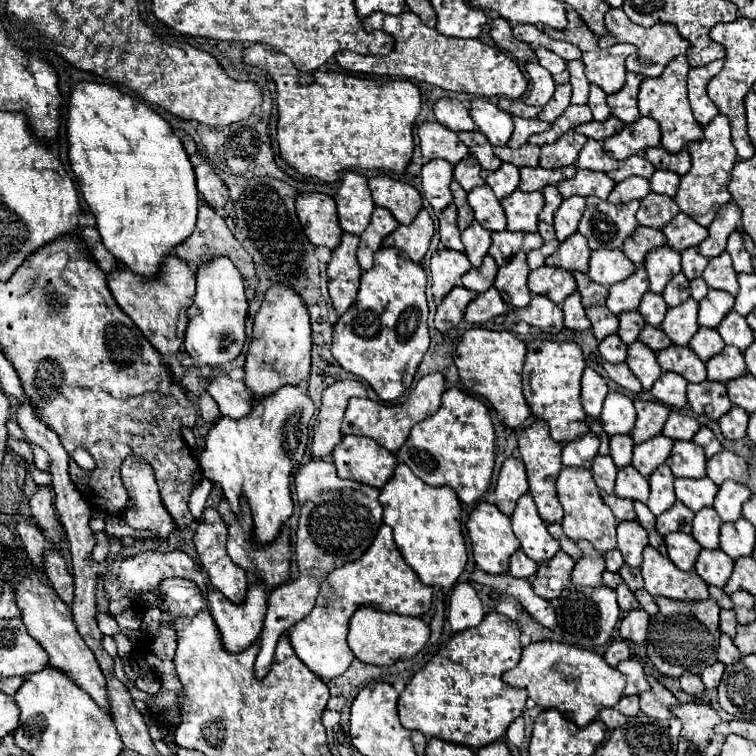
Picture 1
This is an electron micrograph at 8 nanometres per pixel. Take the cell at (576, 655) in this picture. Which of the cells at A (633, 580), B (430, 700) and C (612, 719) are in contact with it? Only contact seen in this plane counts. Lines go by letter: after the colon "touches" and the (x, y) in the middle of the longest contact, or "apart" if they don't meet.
A: apart
B: touches (510, 669)
C: touches (604, 707)

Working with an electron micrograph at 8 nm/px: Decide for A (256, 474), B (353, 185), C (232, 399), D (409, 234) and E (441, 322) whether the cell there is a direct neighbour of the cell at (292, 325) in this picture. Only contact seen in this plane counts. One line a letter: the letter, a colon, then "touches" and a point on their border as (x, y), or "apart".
A: touches (278, 389)
B: apart
C: touches (248, 388)
D: apart
E: apart

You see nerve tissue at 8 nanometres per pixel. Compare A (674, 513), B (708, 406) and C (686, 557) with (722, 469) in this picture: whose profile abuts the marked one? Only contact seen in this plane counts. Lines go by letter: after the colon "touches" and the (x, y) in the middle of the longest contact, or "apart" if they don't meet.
A: apart
B: apart
C: apart

